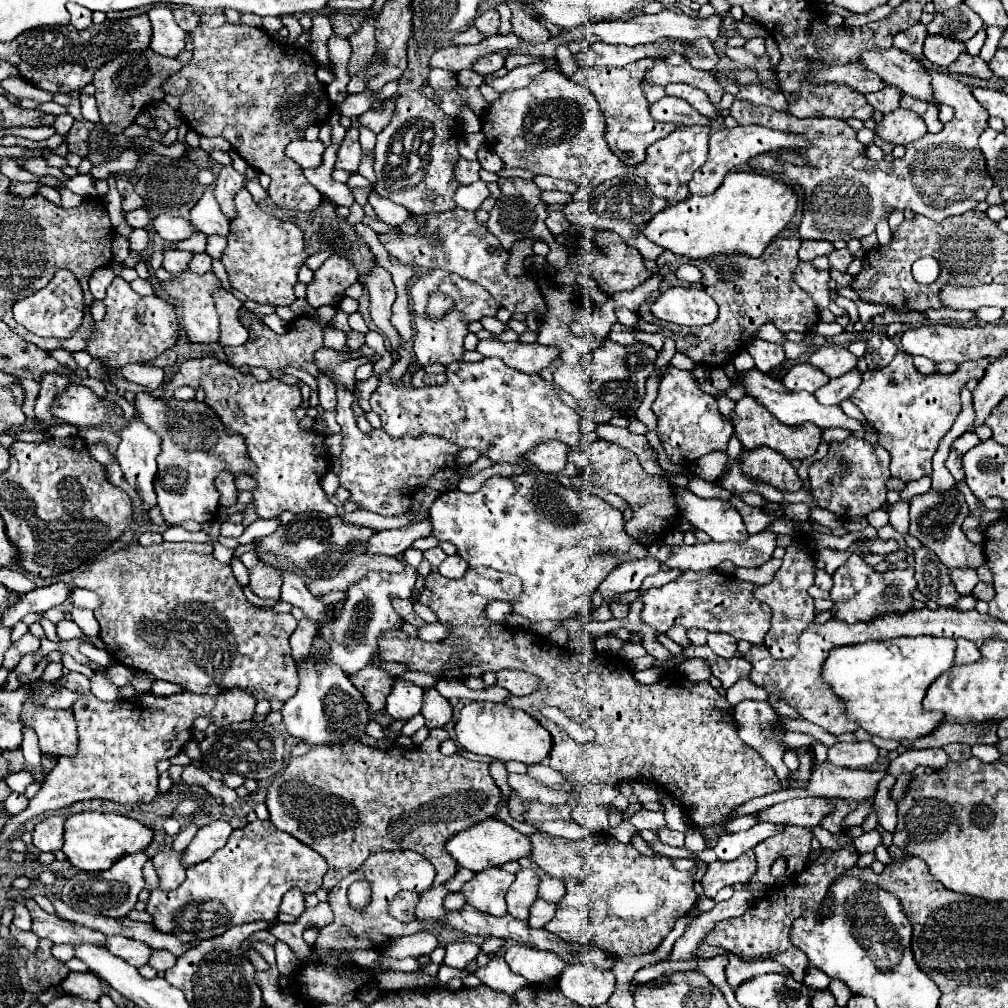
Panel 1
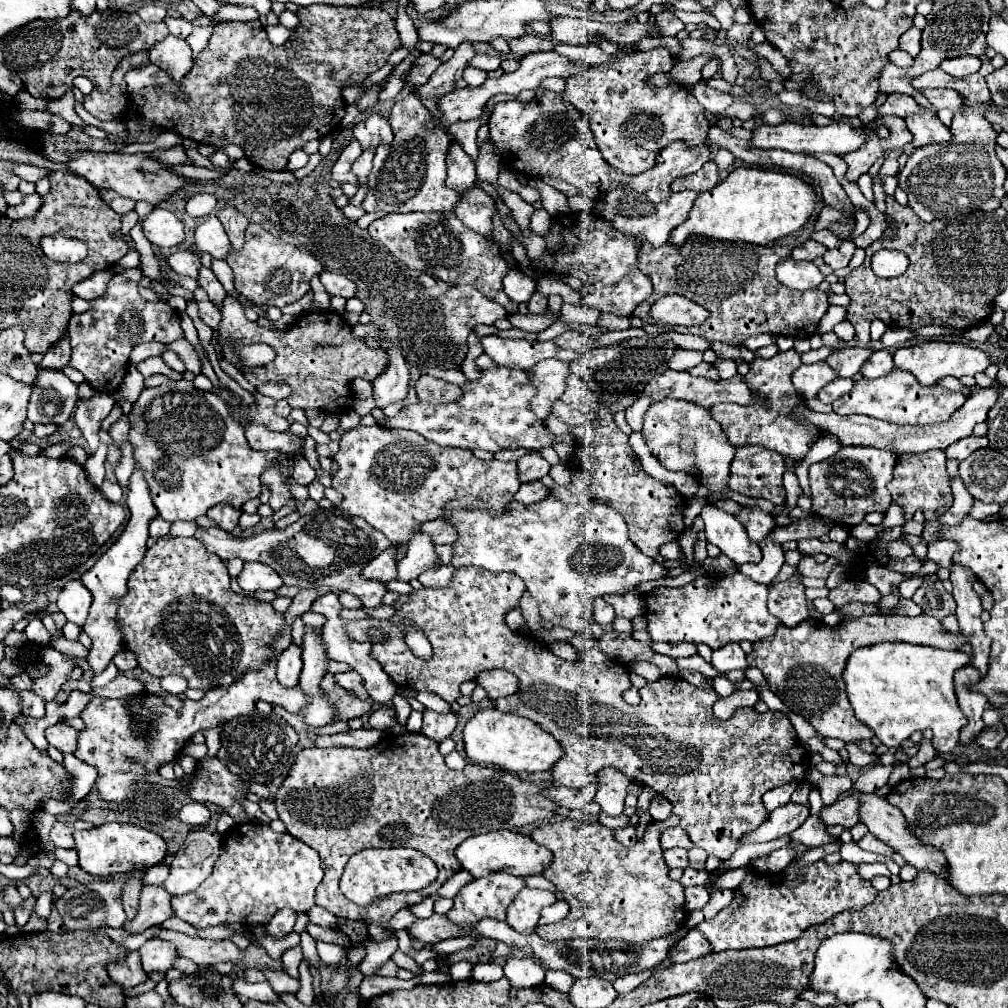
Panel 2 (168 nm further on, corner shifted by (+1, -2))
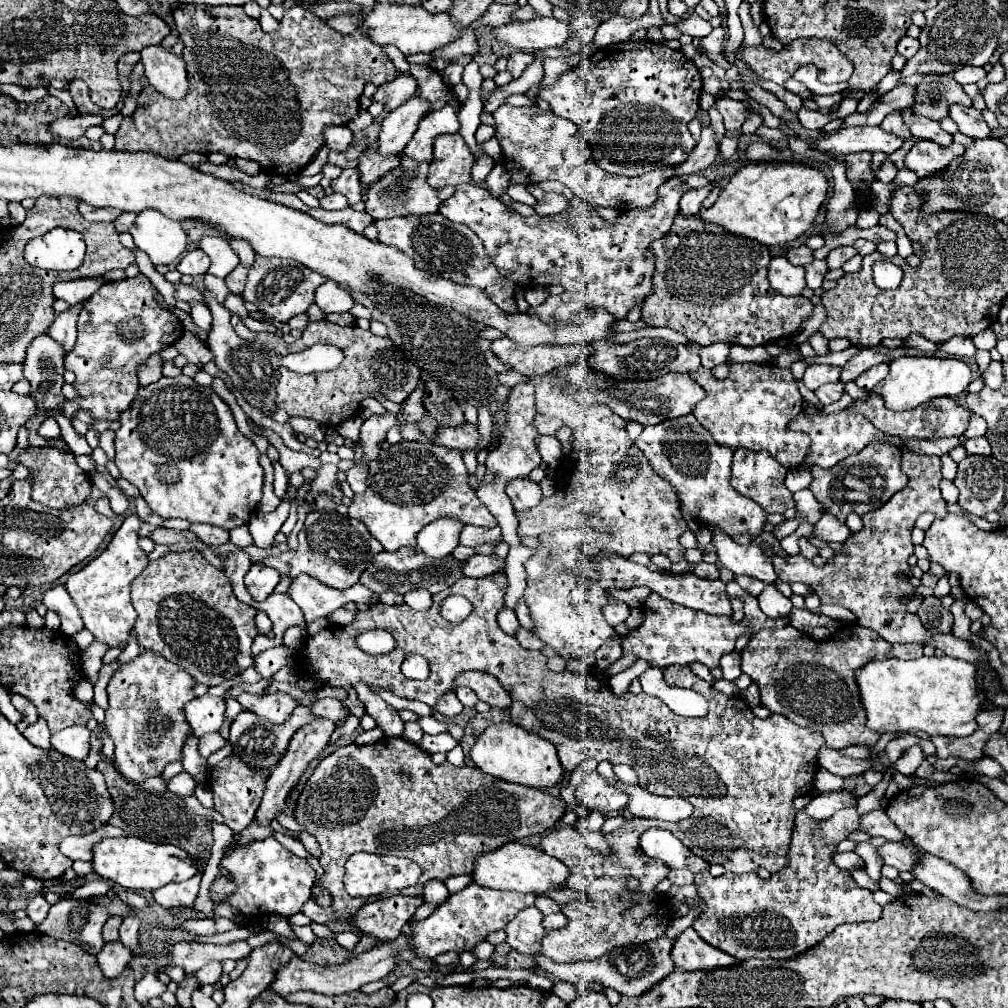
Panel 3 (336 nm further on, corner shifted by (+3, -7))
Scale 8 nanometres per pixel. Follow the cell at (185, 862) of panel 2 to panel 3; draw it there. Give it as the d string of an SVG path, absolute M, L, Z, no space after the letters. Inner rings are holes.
M201 873L197 877L191 877L189 881L181 881L177 885L169 885L165 889L157 889L153 893L153 899L157 905L171 909L171 907L191 907L197 893L199 893L199 883L201 883Z

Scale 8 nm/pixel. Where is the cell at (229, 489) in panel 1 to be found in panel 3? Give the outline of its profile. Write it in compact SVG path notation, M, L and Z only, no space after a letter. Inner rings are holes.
M195 523L195 525L189 527L189 531L191 531L197 539L201 539L205 545L209 545L209 547L219 547L219 545L223 545L223 543L229 541L229 533L223 531L223 529L217 529L215 525Z

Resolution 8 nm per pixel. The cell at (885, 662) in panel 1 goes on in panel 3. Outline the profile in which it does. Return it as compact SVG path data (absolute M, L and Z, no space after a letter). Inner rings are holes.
M951 657L871 661L857 671L857 685L867 711L867 727L877 733L917 731L921 735L967 737L979 729L975 715L985 707L985 697L981 697L977 683L977 667Z

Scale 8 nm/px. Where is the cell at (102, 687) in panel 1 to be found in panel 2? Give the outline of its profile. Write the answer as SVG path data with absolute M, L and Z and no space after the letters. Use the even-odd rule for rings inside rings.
M135 466L131 478L129 478L129 492L127 492L127 506L131 510L131 520L127 522L123 534L119 536L119 540L97 560L97 564L85 572L81 576L83 584L91 590L93 594L93 604L89 608L89 616L87 616L87 622L83 624L83 630L89 634L89 638L93 640L93 648L89 650L89 656L87 656L87 664L89 668L93 670L93 674L101 674L107 664L111 662L111 658L121 650L123 646L123 638L121 638L121 632L119 632L119 626L115 622L115 608L117 608L117 598L121 598L125 592L127 592L127 578L129 574L133 572L133 568L141 562L147 546L147 538L149 538L149 522L153 518L157 518L157 510L155 510L155 504L151 500L151 492L149 492L149 486L143 478L143 470L139 466Z

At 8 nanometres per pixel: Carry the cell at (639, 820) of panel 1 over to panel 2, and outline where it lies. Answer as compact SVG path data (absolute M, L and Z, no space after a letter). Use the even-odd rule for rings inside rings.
M679 826L667 828L667 830L661 832L661 848L667 850L667 848L675 848L675 846L679 846L679 848L691 848L693 846L687 832Z

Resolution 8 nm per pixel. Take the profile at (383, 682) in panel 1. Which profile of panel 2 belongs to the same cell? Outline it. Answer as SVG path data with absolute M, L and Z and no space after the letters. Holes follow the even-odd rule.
M327 674L323 678L323 688L327 688L331 692L331 696L335 696L335 700L339 700L339 704L335 704L339 708L339 718L341 720L351 720L351 718L361 718L365 714L371 712L371 704L361 700L355 694L347 694L345 688L341 688L335 680L335 674Z

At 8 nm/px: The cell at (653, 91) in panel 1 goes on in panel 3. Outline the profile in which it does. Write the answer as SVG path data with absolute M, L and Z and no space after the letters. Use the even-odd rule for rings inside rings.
M813 37L795 39L795 41L791 41L789 45L785 45L781 51L773 51L773 49L763 47L763 45L747 47L747 49L743 51L743 63L747 63L761 79L767 79L767 81L773 81L773 83L779 83L779 85L783 85L801 65L807 65L807 63L813 63L813 65L821 67L819 79L821 79L823 83L847 81L847 79L851 77L851 73L853 73L851 61L849 61L831 41L813 39Z

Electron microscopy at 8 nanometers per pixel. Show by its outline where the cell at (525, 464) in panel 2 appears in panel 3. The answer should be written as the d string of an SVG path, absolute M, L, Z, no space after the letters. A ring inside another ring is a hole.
M525 477L509 481L507 487L505 487L505 493L511 499L515 511L527 511L543 499L539 485L531 479L525 479Z

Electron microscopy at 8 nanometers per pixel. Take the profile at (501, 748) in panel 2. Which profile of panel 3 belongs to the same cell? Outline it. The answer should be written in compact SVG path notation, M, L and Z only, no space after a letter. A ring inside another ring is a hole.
M513 723L489 725L473 745L471 761L491 777L499 777L503 781L533 789L547 789L561 783L563 779L563 767L559 763L555 747L539 735L529 733Z

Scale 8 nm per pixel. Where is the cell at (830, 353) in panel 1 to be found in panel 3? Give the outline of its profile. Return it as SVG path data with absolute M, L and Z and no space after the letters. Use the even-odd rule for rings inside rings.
M867 347L867 349L861 349L859 355L851 357L847 361L847 365L843 367L843 373L841 373L841 381L843 383L849 383L849 381L855 381L863 371L871 369L873 365L879 365L879 363L889 363L889 355L877 351L875 347Z

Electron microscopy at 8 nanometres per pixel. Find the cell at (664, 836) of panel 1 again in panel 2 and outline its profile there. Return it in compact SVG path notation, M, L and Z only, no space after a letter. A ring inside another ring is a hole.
M683 848L665 850L665 860L667 860L669 868L687 868L687 866L689 866L687 850L683 850Z

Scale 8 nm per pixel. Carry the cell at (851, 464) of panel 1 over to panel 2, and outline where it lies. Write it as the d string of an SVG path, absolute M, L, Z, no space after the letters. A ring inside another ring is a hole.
M841 448L835 456L809 466L811 482L811 514L819 518L829 518L839 526L857 526L869 512L885 512L889 508L891 496L885 484L893 478L893 466L897 458L889 450L875 448Z

